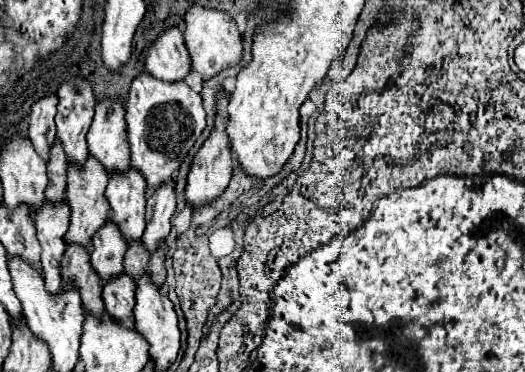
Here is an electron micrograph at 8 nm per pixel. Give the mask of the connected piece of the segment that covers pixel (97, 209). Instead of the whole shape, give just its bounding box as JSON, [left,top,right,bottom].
[64,155,108,245]

